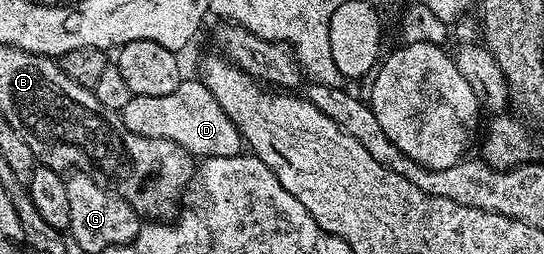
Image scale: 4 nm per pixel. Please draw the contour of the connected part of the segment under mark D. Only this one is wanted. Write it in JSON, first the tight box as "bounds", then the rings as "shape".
{"bounds":[121,79,245,159],"shape":[[[184,79],[177,91],[169,91],[169,95],[132,96],[129,103],[121,111],[125,127],[137,135],[145,135],[155,139],[169,139],[181,147],[185,147],[196,159],[208,157],[237,157],[244,152],[245,142],[239,128],[221,111],[221,103],[205,87],[202,80]]]}

